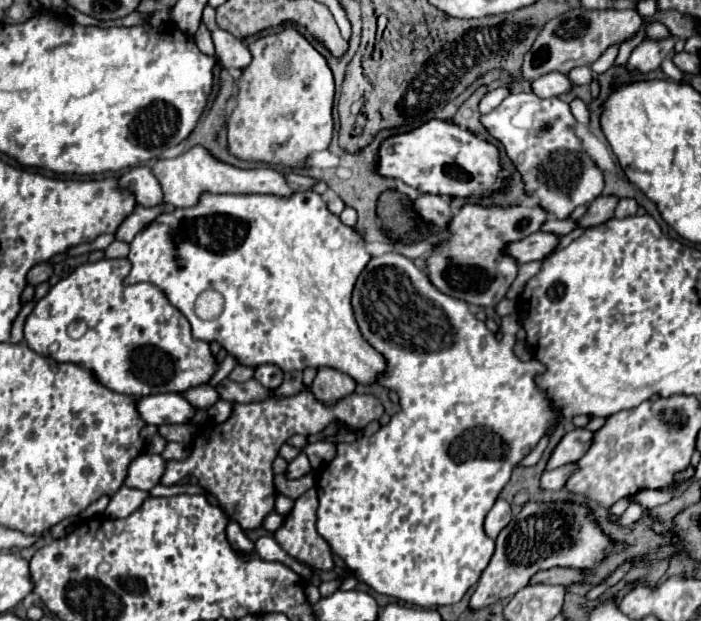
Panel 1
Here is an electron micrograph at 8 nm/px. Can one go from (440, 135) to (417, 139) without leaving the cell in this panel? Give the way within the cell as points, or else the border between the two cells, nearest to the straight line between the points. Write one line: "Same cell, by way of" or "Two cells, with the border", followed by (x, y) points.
Same cell, by way of (430, 133)

